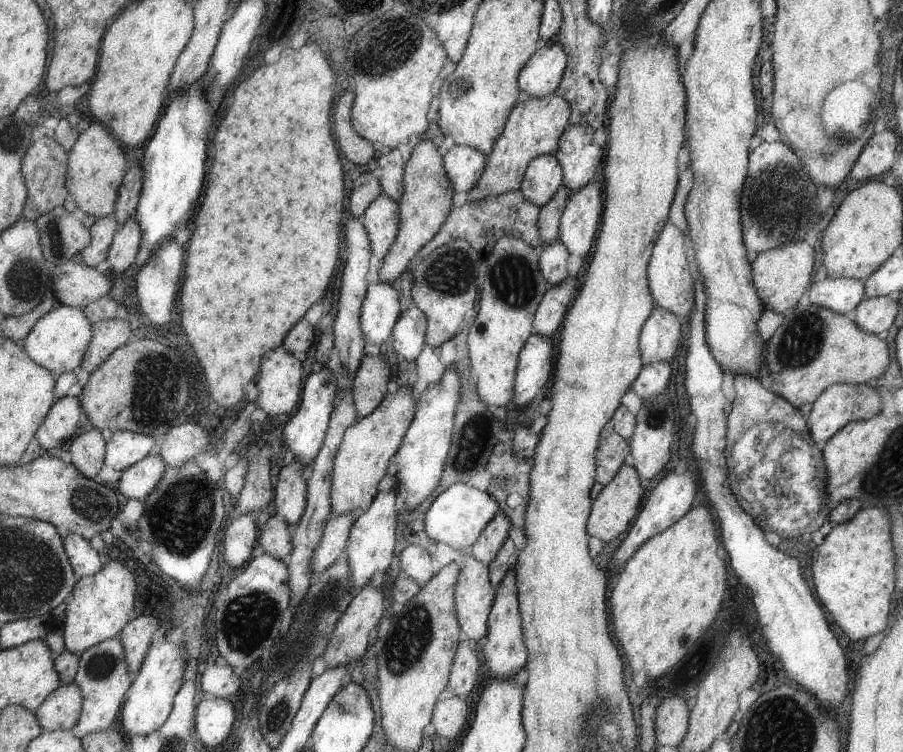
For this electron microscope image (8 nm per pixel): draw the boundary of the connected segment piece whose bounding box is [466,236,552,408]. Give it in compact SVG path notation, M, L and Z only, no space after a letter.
M514 236L498 238L490 256L484 259L482 302L466 340L472 370L477 378L476 392L486 406L504 406L514 398L514 380L521 350L536 332L534 316L542 297L552 286L540 268L534 247Z

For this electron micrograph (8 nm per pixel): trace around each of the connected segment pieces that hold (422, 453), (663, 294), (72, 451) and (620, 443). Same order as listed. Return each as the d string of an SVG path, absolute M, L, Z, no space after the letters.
M451 364L444 372L438 384L428 384L417 403L417 412L409 426L401 448L397 450L396 464L398 488L404 497L403 506L406 510L414 510L418 504L431 497L445 474L446 458L449 456L450 444L453 444L452 424L454 410L460 400L460 378L458 368Z
M670 221L666 223L666 228L658 236L648 268L649 289L658 308L664 308L676 316L688 319L695 309L693 261L687 236Z
M99 430L83 431L68 444L70 462L86 478L96 480L96 474L104 462L104 438Z
M610 423L601 433L601 446L597 454L597 481L602 486L612 482L621 466L625 464L626 456L630 454L629 441L624 440Z

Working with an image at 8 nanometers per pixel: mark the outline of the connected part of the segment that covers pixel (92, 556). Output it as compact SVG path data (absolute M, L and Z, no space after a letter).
M70 534L64 539L65 553L79 577L86 577L102 570L100 552L90 546L90 540L78 534Z

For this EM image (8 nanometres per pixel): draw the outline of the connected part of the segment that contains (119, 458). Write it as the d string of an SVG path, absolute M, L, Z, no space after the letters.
M126 430L113 432L106 445L106 466L124 472L142 458L146 458L152 446L154 440L151 436L142 436L140 433Z

